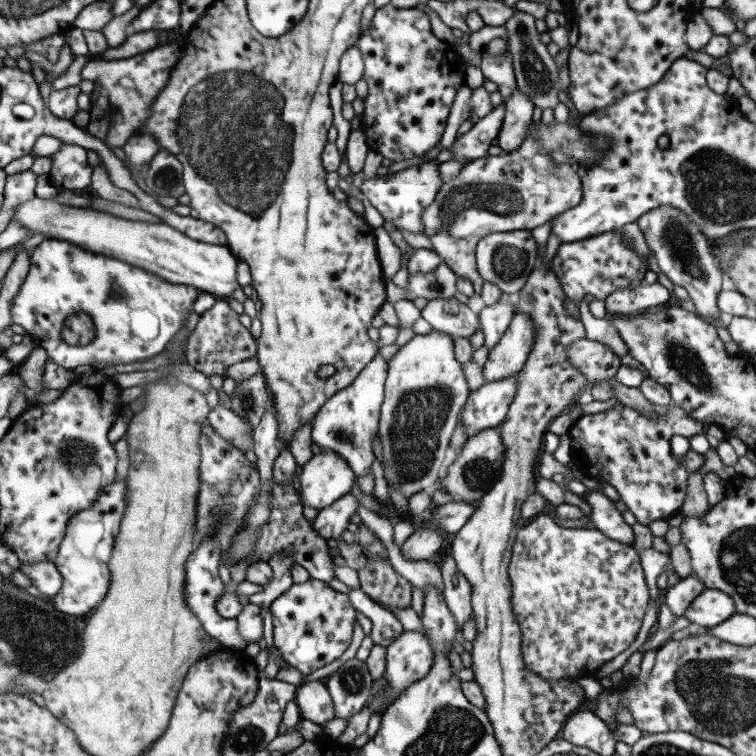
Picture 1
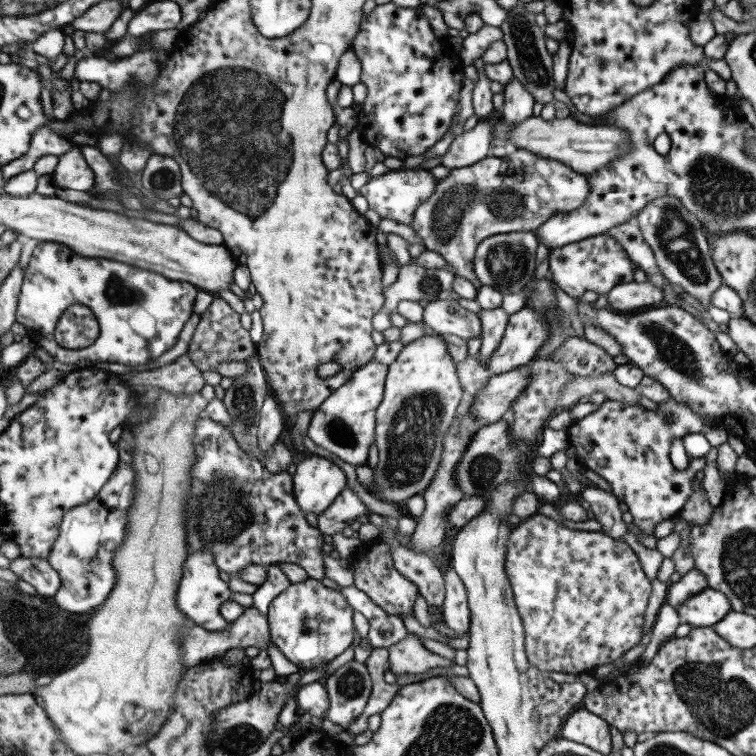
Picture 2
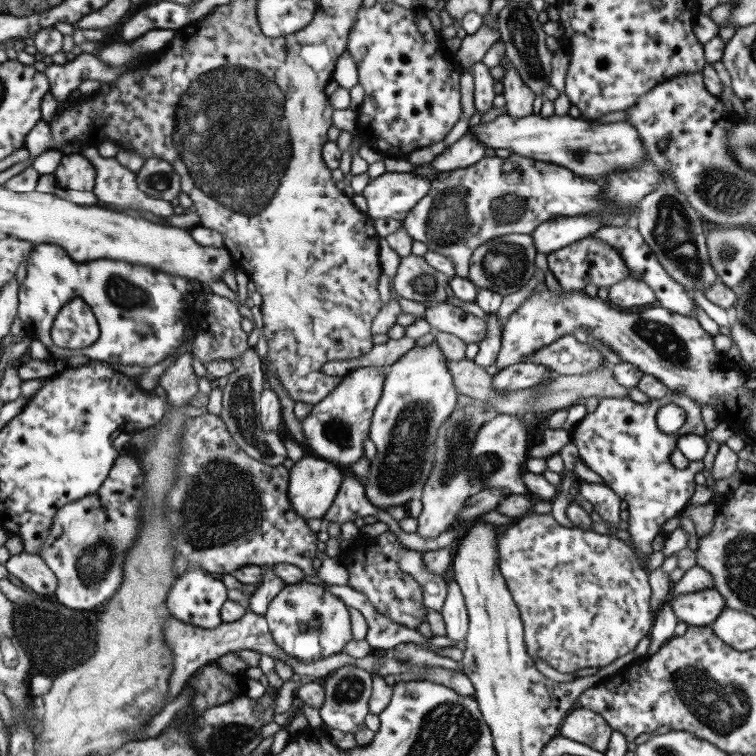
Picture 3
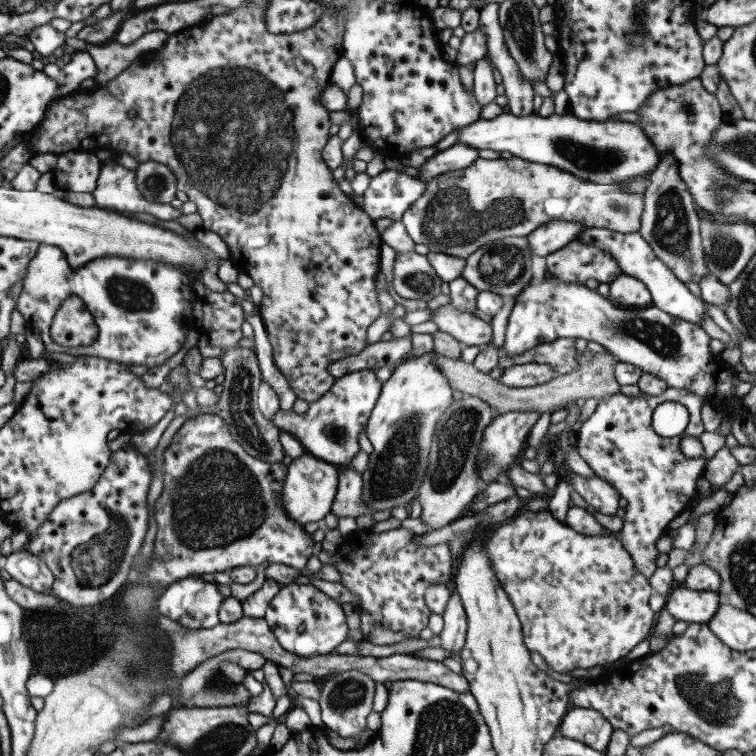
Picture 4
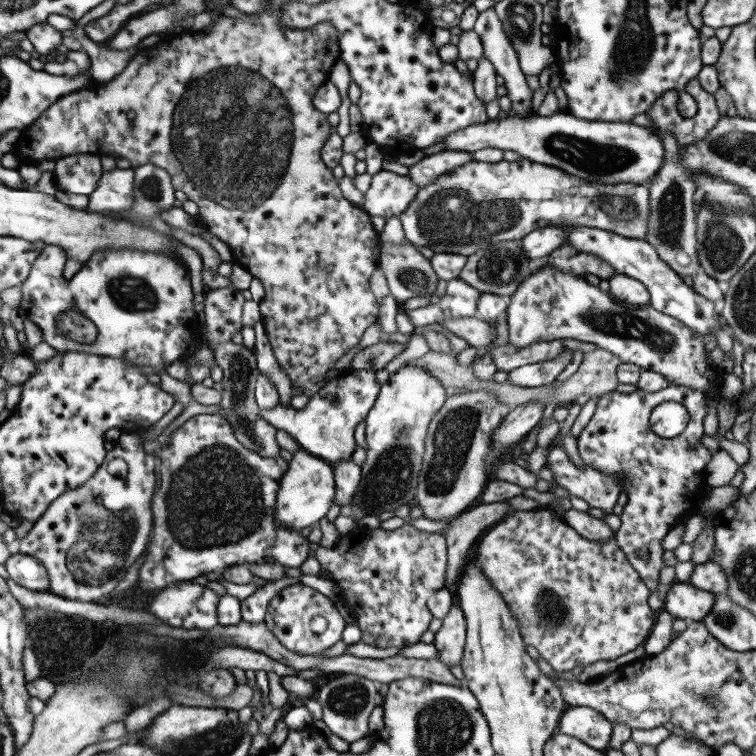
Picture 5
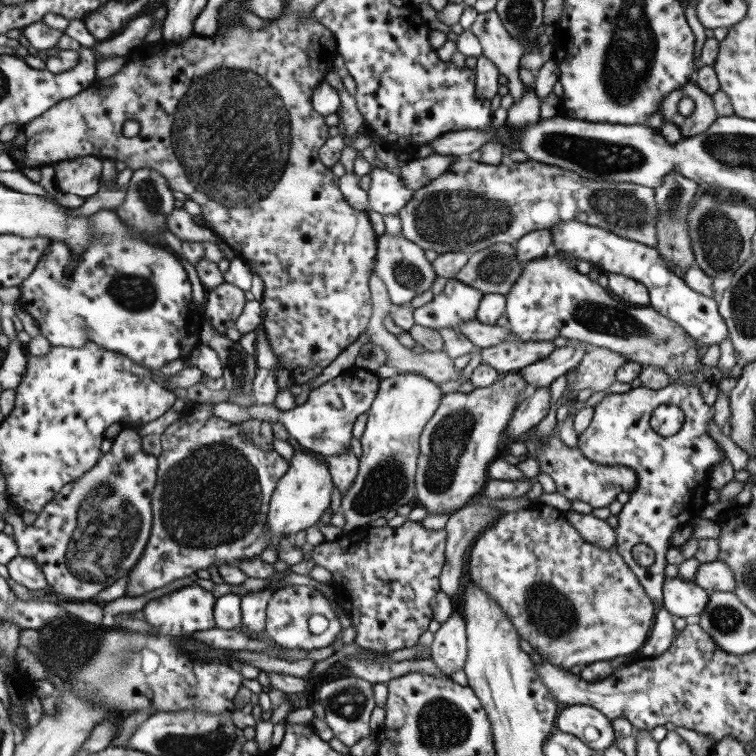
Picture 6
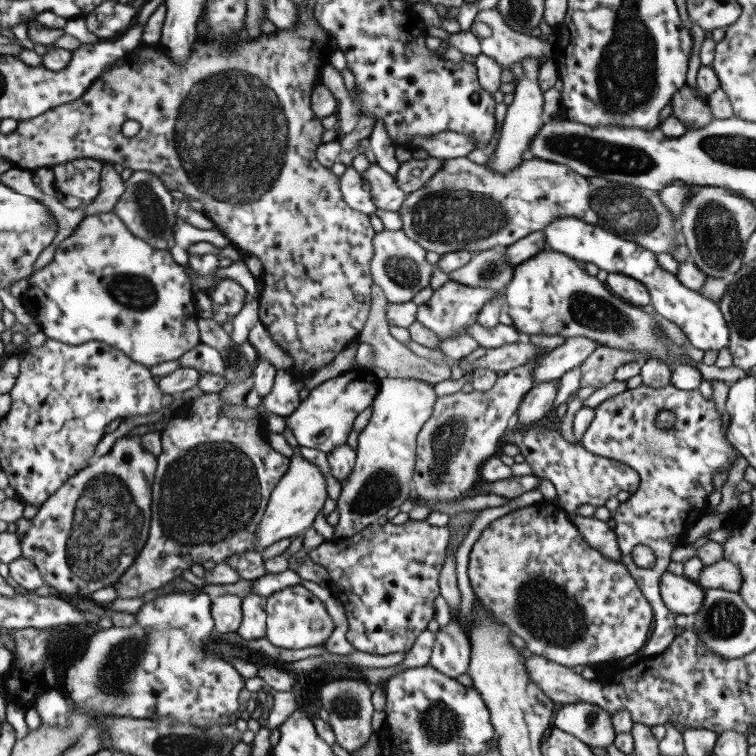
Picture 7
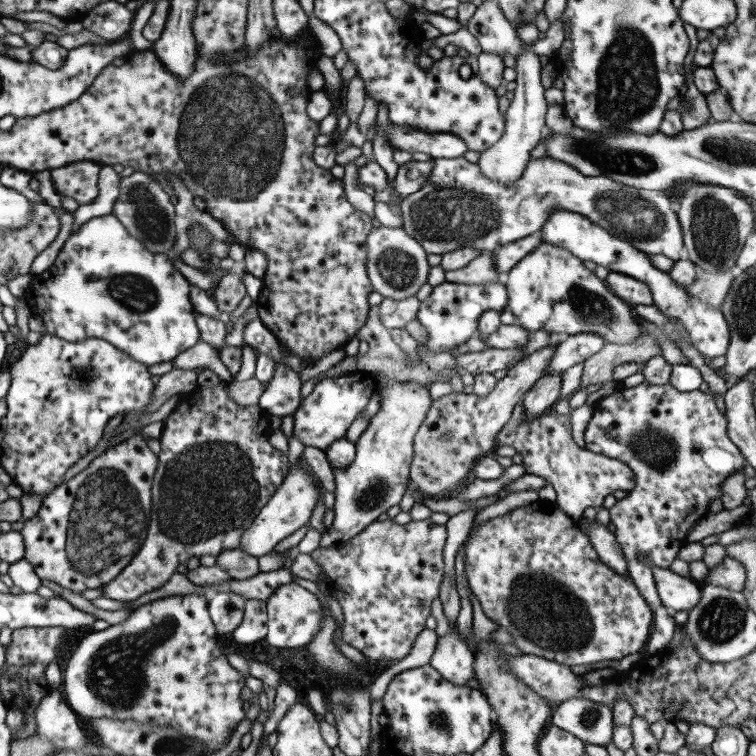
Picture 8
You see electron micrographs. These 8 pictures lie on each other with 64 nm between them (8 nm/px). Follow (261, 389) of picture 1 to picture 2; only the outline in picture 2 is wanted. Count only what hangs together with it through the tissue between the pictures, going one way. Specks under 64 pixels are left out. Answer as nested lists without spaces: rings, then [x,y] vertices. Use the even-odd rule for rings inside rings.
[[[256,353],[249,356],[244,362],[249,366],[247,374],[241,374],[240,376],[234,376],[232,379],[232,385],[225,390],[225,396],[223,403],[226,410],[228,410],[231,416],[231,428],[232,436],[237,440],[239,447],[244,449],[246,453],[256,458],[272,473],[284,472],[287,466],[293,462],[292,452],[283,443],[276,443],[273,446],[271,452],[263,454],[259,450],[257,443],[257,430],[259,427],[259,420],[261,417],[261,408],[264,404],[265,398],[271,392],[267,381],[266,373],[260,364],[260,359]]]

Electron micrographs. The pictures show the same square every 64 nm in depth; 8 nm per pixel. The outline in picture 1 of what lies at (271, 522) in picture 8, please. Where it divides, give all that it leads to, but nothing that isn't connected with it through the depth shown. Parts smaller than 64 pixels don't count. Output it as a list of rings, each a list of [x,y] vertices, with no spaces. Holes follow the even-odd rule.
[[[330,449],[313,454],[299,471],[301,503],[318,511],[348,495],[356,481],[349,462]]]

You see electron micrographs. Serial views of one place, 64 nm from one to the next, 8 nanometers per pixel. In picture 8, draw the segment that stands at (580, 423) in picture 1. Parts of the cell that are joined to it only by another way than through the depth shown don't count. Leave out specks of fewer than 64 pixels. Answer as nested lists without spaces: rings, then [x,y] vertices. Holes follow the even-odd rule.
[[[646,381],[636,387],[623,387],[599,403],[593,405],[593,417],[584,431],[585,448],[590,452],[619,460],[634,471],[636,487],[626,492],[624,499],[617,500],[609,509],[614,535],[623,556],[628,563],[629,578],[634,581],[640,594],[653,612],[653,628],[644,650],[649,654],[665,651],[676,633],[676,622],[671,610],[667,609],[659,597],[655,576],[650,564],[642,563],[639,554],[645,555],[654,567],[669,569],[680,548],[687,544],[687,536],[704,517],[709,514],[711,502],[722,498],[722,484],[733,472],[746,466],[740,449],[728,438],[727,417],[716,407],[711,393],[703,393],[700,388],[690,392],[680,392],[670,383],[648,384]]]

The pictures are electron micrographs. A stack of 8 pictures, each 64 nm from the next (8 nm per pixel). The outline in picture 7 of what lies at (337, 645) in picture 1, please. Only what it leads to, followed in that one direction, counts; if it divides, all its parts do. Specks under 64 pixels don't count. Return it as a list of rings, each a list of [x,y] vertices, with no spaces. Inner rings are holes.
[[[292,585],[278,592],[272,593],[267,598],[267,638],[280,648],[310,648],[321,646],[334,632],[336,624],[329,616],[324,602],[316,597],[303,585]],[[317,620],[322,622],[322,630],[312,630],[311,624]]]

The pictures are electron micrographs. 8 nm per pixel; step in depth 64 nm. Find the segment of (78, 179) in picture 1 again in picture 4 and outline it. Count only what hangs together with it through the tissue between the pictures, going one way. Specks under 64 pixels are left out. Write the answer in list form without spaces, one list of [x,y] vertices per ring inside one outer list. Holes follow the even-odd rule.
[[[66,152],[58,157],[52,171],[57,187],[64,191],[94,192],[101,160],[90,152]]]

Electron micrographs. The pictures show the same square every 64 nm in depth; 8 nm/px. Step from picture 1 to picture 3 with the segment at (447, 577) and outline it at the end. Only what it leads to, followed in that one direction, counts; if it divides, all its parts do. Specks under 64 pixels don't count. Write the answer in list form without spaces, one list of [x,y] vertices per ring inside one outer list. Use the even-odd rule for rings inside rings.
[[[453,577],[447,583],[447,597],[445,598],[442,609],[442,617],[446,628],[446,635],[454,642],[465,639],[469,626],[469,616],[464,595],[460,585]]]

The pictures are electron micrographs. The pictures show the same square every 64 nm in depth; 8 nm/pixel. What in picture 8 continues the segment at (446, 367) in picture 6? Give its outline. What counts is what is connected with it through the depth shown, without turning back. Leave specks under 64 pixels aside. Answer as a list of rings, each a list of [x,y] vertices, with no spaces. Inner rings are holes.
[[[373,305],[370,306],[368,318],[364,323],[364,326],[360,328],[360,330],[355,334],[355,338],[359,340],[365,340],[368,342],[368,352],[366,354],[357,353],[355,357],[358,359],[356,362],[357,368],[360,371],[368,371],[373,374],[375,371],[379,371],[383,373],[386,378],[390,381],[412,381],[413,383],[420,383],[421,385],[425,385],[429,387],[431,384],[434,384],[437,380],[439,380],[439,374],[441,371],[430,369],[422,360],[412,361],[404,350],[400,348],[396,342],[392,339],[392,335],[390,335],[390,329],[387,329],[380,320],[378,311],[379,306]]]

